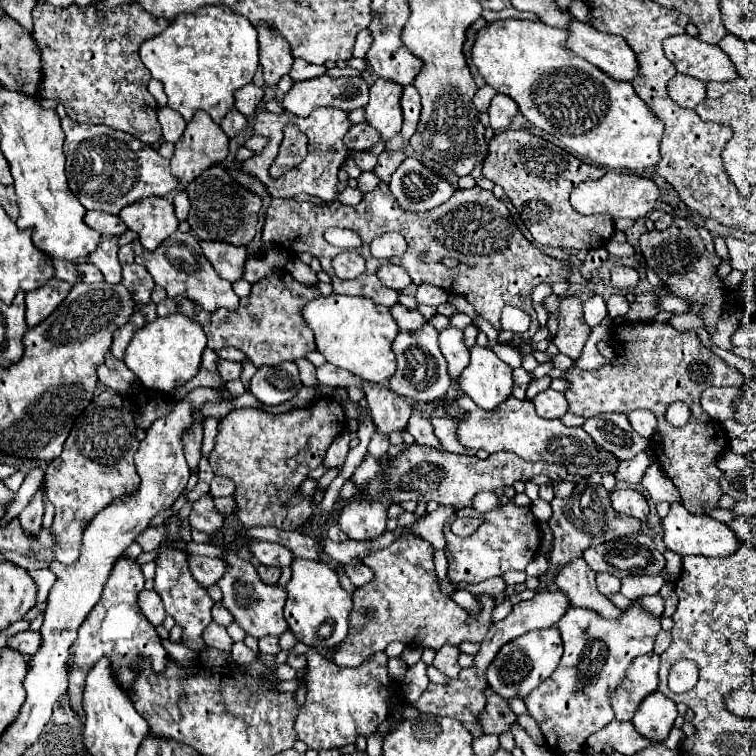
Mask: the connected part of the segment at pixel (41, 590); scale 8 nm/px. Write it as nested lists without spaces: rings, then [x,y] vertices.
[[[48,568],[26,571],[37,585],[36,605],[45,602],[48,598],[49,590],[56,581],[56,576]]]

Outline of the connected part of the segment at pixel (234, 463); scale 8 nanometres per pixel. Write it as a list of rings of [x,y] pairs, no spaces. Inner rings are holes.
[[[319,399],[313,405],[297,407],[279,415],[253,409],[253,407],[233,409],[225,419],[221,419],[219,433],[215,437],[215,449],[211,451],[209,463],[215,475],[223,475],[235,481],[237,489],[233,497],[237,501],[239,521],[245,527],[277,527],[283,531],[295,531],[303,521],[307,521],[317,503],[312,497],[297,495],[299,485],[307,479],[311,469],[321,467],[327,447],[343,431],[343,427],[345,427],[345,411],[335,399]]]

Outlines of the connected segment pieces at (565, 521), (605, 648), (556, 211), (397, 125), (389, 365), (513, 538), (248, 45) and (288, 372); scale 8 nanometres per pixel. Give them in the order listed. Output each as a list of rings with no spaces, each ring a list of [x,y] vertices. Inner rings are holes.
[[[575,485],[573,493],[565,499],[553,499],[551,501],[553,507],[553,517],[549,519],[549,527],[553,531],[553,543],[551,543],[551,551],[549,551],[549,571],[547,577],[553,577],[557,573],[557,569],[561,569],[563,565],[567,565],[569,561],[575,561],[577,557],[583,555],[585,549],[605,543],[605,541],[615,541],[619,537],[627,537],[627,535],[635,535],[641,533],[641,521],[633,519],[633,517],[625,517],[619,515],[617,511],[613,511],[611,503],[609,503],[609,493],[603,489],[603,485]]]
[[[633,601],[621,621],[607,621],[589,609],[571,607],[561,617],[559,631],[565,653],[557,669],[523,701],[529,715],[543,731],[551,751],[565,755],[583,751],[589,735],[607,727],[615,719],[611,697],[617,691],[617,685],[621,685],[621,679],[625,679],[631,661],[653,651],[653,641],[661,631],[661,623],[659,617],[645,613],[639,601]]]
[[[509,129],[493,135],[489,143],[489,155],[483,163],[483,175],[505,189],[525,227],[541,245],[565,249],[595,249],[607,243],[615,231],[611,217],[585,219],[569,205],[571,189],[581,181],[601,179],[605,175],[605,169],[583,163],[581,159],[529,133],[527,129]]]
[[[377,79],[371,87],[371,99],[365,107],[365,123],[369,123],[375,131],[379,131],[381,141],[389,141],[401,131],[401,97],[403,87],[395,85],[393,81]]]
[[[333,293],[329,297],[309,301],[301,313],[305,317],[305,323],[315,333],[317,351],[329,363],[343,367],[371,383],[383,383],[393,377],[395,353],[391,345],[399,333],[399,327],[389,315],[389,307],[375,305],[367,297],[347,297]]]
[[[507,503],[501,509],[493,509],[487,513],[479,513],[473,507],[455,511],[447,519],[443,531],[445,531],[447,547],[451,553],[447,575],[453,583],[461,583],[461,585],[481,583],[481,581],[491,579],[495,575],[503,575],[505,571],[511,571],[511,569],[523,571],[533,561],[533,557],[539,549],[539,543],[541,543],[537,519],[531,513],[531,509],[529,507],[517,507],[513,503]],[[457,517],[483,517],[483,525],[469,537],[457,537],[451,531],[451,525]]]
[[[205,5],[195,13],[177,15],[177,21],[173,21],[161,35],[145,41],[139,53],[141,61],[151,71],[151,77],[163,83],[169,97],[167,107],[181,113],[185,121],[193,119],[195,111],[207,111],[215,123],[221,123],[223,117],[235,109],[235,91],[247,85],[259,67],[257,29],[225,5]]]
[[[295,363],[261,367],[251,379],[251,393],[265,405],[281,405],[293,399],[303,387]]]

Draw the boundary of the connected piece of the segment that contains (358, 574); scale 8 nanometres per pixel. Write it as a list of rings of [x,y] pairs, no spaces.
[[[363,563],[347,565],[347,567],[345,567],[345,571],[347,571],[347,575],[349,575],[349,579],[353,581],[353,585],[355,585],[355,587],[361,587],[361,585],[365,585],[365,583],[373,581],[373,571],[371,571],[367,565],[363,565]]]

